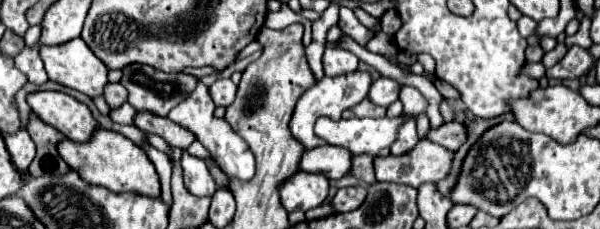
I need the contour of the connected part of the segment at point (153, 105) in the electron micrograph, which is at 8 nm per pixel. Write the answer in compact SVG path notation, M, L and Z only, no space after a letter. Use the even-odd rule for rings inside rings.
M145 64L123 68L121 78L121 84L129 92L129 104L135 110L147 110L155 116L167 116L195 88L195 82L197 78L189 74L165 74Z

